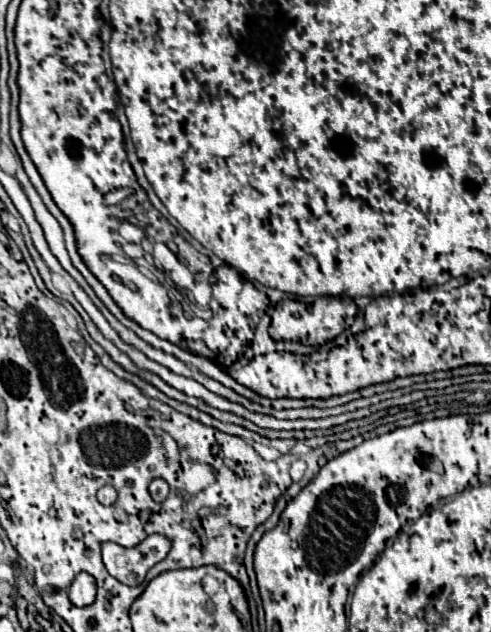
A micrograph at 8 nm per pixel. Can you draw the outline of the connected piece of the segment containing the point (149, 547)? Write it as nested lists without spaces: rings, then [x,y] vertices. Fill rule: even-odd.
[[[162,534],[148,536],[136,548],[124,548],[120,544],[106,542],[102,545],[102,560],[110,574],[124,584],[142,584],[146,572],[160,562],[172,548],[172,542]]]

